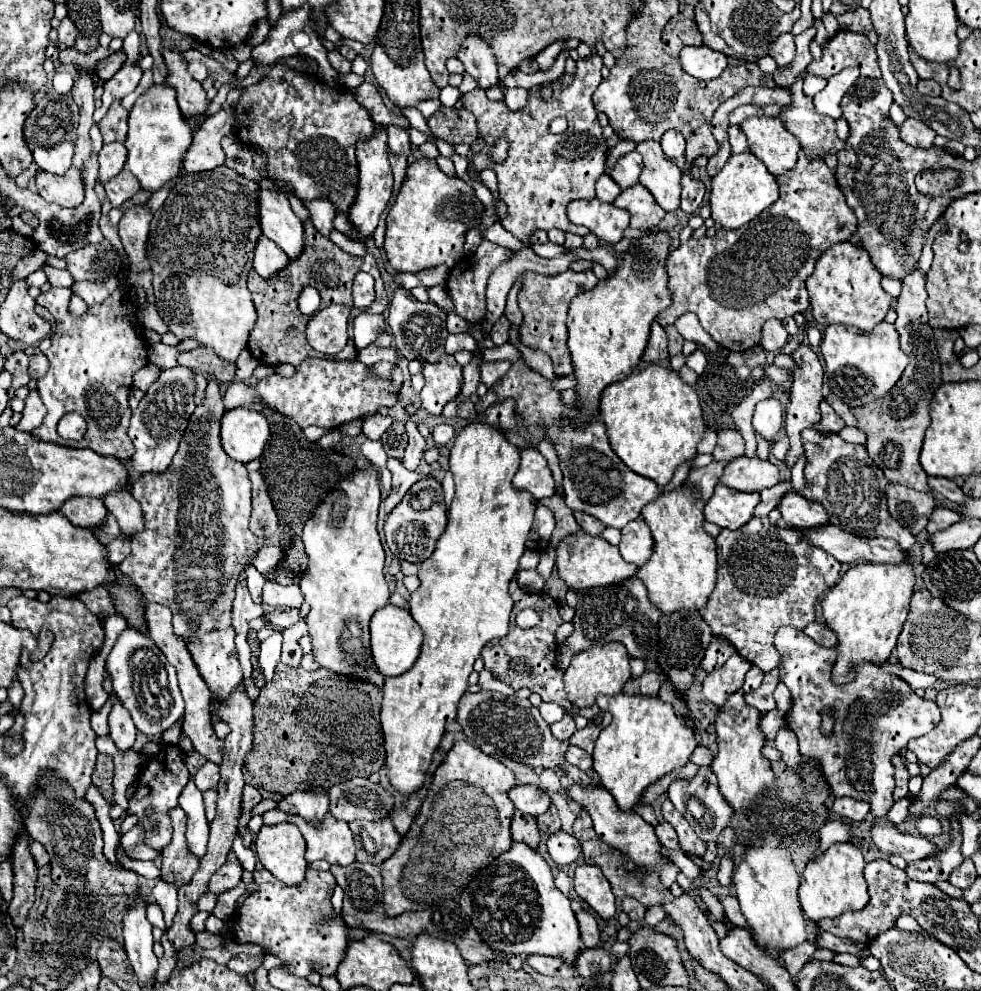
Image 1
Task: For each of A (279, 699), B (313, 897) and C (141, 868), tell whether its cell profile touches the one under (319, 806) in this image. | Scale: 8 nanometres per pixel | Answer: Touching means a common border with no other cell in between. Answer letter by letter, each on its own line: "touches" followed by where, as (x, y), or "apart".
A: touches (306, 791)
B: apart
C: apart

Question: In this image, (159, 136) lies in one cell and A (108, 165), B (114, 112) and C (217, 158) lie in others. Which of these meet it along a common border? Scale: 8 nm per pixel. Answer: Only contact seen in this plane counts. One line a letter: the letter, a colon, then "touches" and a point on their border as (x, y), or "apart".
A: touches (126, 154)
B: touches (127, 126)
C: touches (187, 149)

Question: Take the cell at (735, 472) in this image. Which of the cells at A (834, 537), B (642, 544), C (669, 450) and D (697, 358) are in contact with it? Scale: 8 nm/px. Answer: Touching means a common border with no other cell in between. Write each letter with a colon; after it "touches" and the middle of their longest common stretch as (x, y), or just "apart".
A: apart
B: apart
C: apart
D: apart

